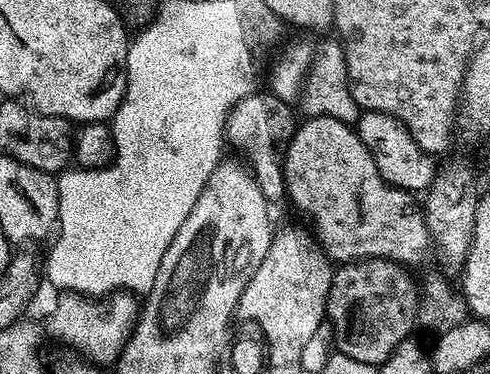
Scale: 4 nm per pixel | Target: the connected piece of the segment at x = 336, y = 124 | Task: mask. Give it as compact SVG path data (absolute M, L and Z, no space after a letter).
M328 116L307 118L306 124L295 130L286 150L286 193L302 211L318 219L316 238L322 250L334 261L350 261L355 257L392 259L409 264L418 243L426 243L423 212L414 204L415 196L399 187L389 186L377 169L372 153L365 147L353 126Z

